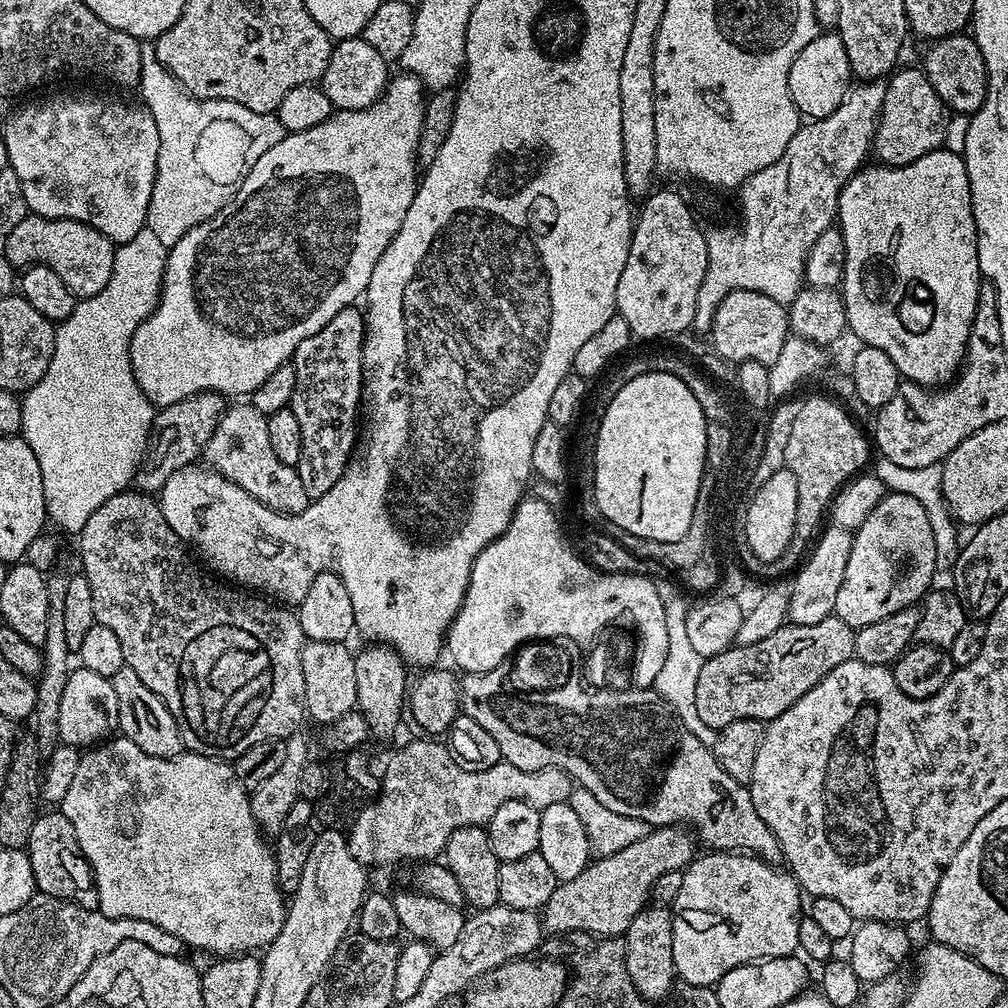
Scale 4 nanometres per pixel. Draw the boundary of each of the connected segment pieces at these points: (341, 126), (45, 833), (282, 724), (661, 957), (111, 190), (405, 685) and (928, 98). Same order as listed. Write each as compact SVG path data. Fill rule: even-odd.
M401 74L402 76L393 75L389 79L388 84L381 93L380 98L373 102L372 105L366 106L364 109L350 109L348 111L333 111L332 114L325 118L324 121L312 126L301 132L288 132L282 138L282 142L278 142L278 146L270 146L270 150L266 150L266 154L262 154L262 158L258 158L258 162L254 162L254 166L246 174L246 178L240 184L240 188L230 198L230 202L226 206L222 206L222 210L218 210L218 214L214 214L206 222L202 222L198 226L194 226L194 230L190 230L182 239L178 241L169 251L168 264L164 268L164 284L160 287L160 302L156 305L155 310L146 317L138 326L138 330L134 330L132 341L128 347L128 357L132 363L132 373L138 382L138 386L142 390L142 394L146 394L146 398L153 406L163 406L178 402L184 396L193 396L199 392L219 392L225 398L244 398L247 397L258 386L262 386L262 382L266 382L266 378L270 378L270 374L274 374L274 370L278 370L278 366L289 363L292 356L298 350L298 346L302 342L306 342L306 338L310 338L310 334L318 334L318 330L322 330L322 326L326 326L326 322L330 322L330 318L334 318L334 314L338 314L338 310L353 307L357 303L356 299L363 297L368 290L370 282L370 274L374 274L374 266L378 262L378 258L382 258L382 254L386 250L386 246L390 246L390 242L394 238L394 234L398 234L398 230L402 226L402 218L406 218L406 210L410 210L410 202L414 191L413 185L417 183L418 163L416 151L418 150L419 132L422 130L423 114L426 101L426 89L421 84L420 79L411 74Z
M58 810L48 811L52 812L41 811L37 815L26 849L30 866L34 866L36 891L59 900L69 900L71 904L77 904L79 908L91 912L97 911L100 907L98 886L90 862L82 854L82 846L78 846L74 826L70 826L70 818L66 818Z
M125 490L114 494L114 498L106 498L106 502L102 502L102 506L98 506L98 510L94 510L90 518L86 518L86 526L82 526L78 540L80 564L84 567L81 568L82 574L86 582L90 582L90 590L94 593L96 622L106 626L118 637L126 667L134 670L134 674L138 674L138 678L142 678L142 682L146 682L146 686L150 686L150 690L154 690L154 694L162 698L170 714L174 714L187 751L197 752L199 756L213 756L215 760L232 762L246 750L250 750L250 746L258 746L258 742L267 740L284 740L299 729L296 727L300 723L305 723L306 678L302 678L302 650L306 637L300 625L300 617L291 607L281 606L260 594L249 594L211 575L204 576L205 569L193 559L184 541L178 538L178 534L170 530L159 503L146 492Z
M645 906L634 918L634 922L630 922L622 939L628 947L626 969L641 1001L667 1000L678 980L674 966L674 922L671 907Z
M68 96L61 104L55 104L52 100L46 101L45 104L28 104L25 108L18 109L5 124L2 124L2 131L6 134L6 151L10 154L8 167L14 170L22 184L22 191L31 215L45 216L51 220L81 220L82 223L89 224L94 230L101 232L107 240L117 246L130 242L130 238L134 238L146 227L160 143L158 142L158 125L154 123L154 118L148 113L143 103L135 103L127 104L124 100L103 100L100 96L92 96L89 100L75 100L74 97Z
M364 646L361 652L355 653L354 662L354 682L356 683L356 708L366 718L368 731L373 737L380 740L388 740L396 732L396 727L400 724L400 715L406 712L406 693L410 688L409 669L404 660L393 648L387 646Z
M919 67L904 68L893 71L886 80L886 98L882 102L882 114L876 127L876 136L872 139L871 151L881 165L903 166L922 158L926 154L935 152L945 147L944 139L948 136L948 116L950 109L938 98L934 86L930 86L928 75Z

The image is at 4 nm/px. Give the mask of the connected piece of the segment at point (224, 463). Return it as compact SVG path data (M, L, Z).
M250 402L233 404L236 404L233 408L232 405L225 407L212 435L210 452L216 455L215 467L223 472L230 482L246 490L246 494L250 494L267 508L297 516L299 512L308 508L310 501L295 467L280 461L278 454L274 454L274 449L270 447L268 417Z

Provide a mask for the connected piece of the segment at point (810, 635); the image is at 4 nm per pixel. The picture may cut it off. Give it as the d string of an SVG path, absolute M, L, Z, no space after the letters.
M833 614L822 618L822 622L814 622L814 626L785 623L770 638L762 638L762 642L733 646L722 654L707 657L698 674L698 686L694 686L698 718L717 730L739 720L767 722L778 718L806 690L818 686L834 666L853 659L856 631Z

